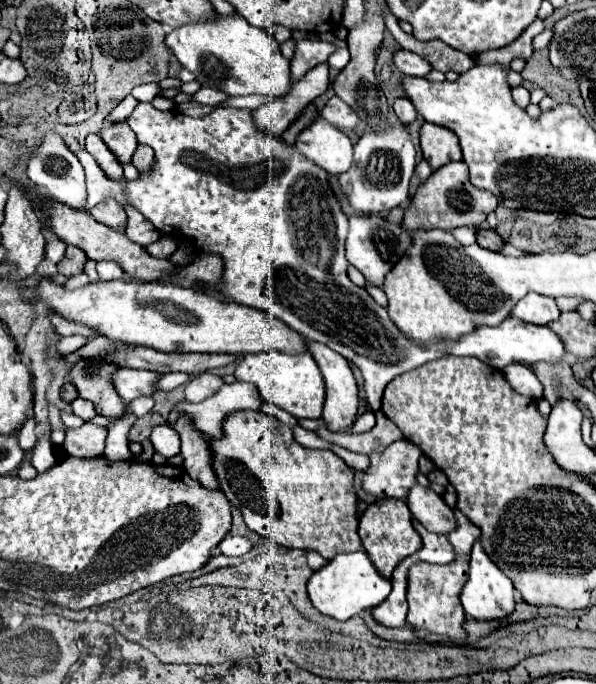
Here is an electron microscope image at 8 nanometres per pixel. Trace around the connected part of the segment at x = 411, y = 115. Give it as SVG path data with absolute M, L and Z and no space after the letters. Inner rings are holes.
M396 98L394 100L394 112L400 118L400 122L412 122L416 118L416 108L412 106L412 102L408 98Z

